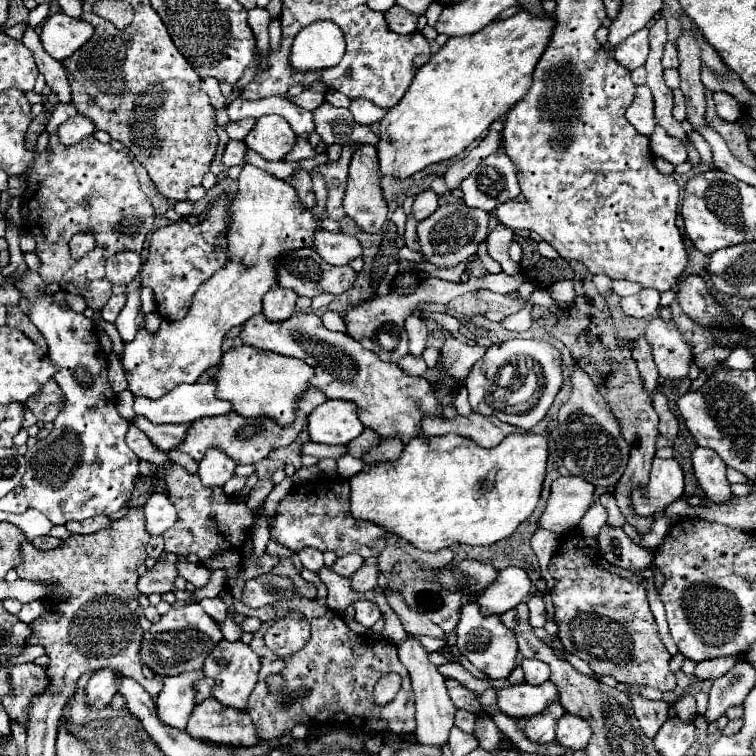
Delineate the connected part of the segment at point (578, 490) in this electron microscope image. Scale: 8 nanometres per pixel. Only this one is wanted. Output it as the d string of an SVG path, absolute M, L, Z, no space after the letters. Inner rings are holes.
M561 476L551 484L547 508L539 518L539 526L569 534L579 526L583 514L595 504L595 486L579 476Z

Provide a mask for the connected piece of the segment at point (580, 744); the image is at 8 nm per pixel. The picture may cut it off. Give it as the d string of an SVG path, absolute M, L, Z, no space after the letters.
M565 714L557 722L557 742L571 750L585 750L585 746L591 740L591 726L585 722L585 718L575 714Z

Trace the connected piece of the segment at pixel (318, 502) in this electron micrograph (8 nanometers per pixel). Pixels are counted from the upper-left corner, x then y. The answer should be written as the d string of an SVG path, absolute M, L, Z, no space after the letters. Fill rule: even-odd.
M313 480L295 486L281 502L271 518L271 538L289 548L291 552L301 550L303 546L317 548L321 552L333 550L337 556L347 556L351 552L371 558L379 556L387 544L387 532L371 522L359 522L349 512L349 486L347 480Z

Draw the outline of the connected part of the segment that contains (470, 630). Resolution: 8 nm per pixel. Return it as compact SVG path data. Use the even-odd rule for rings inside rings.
M469 602L461 606L461 620L457 624L457 648L459 652L489 678L507 678L515 668L517 656L517 640L515 634L501 622L499 614L485 616L477 602Z

